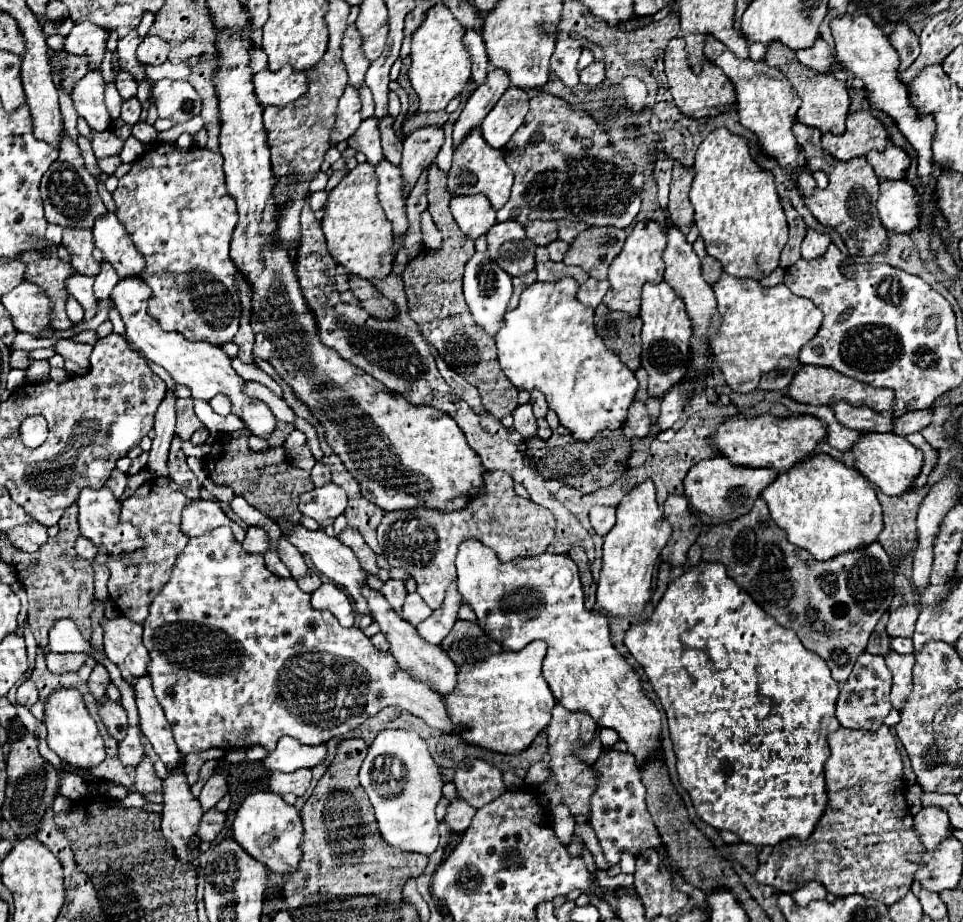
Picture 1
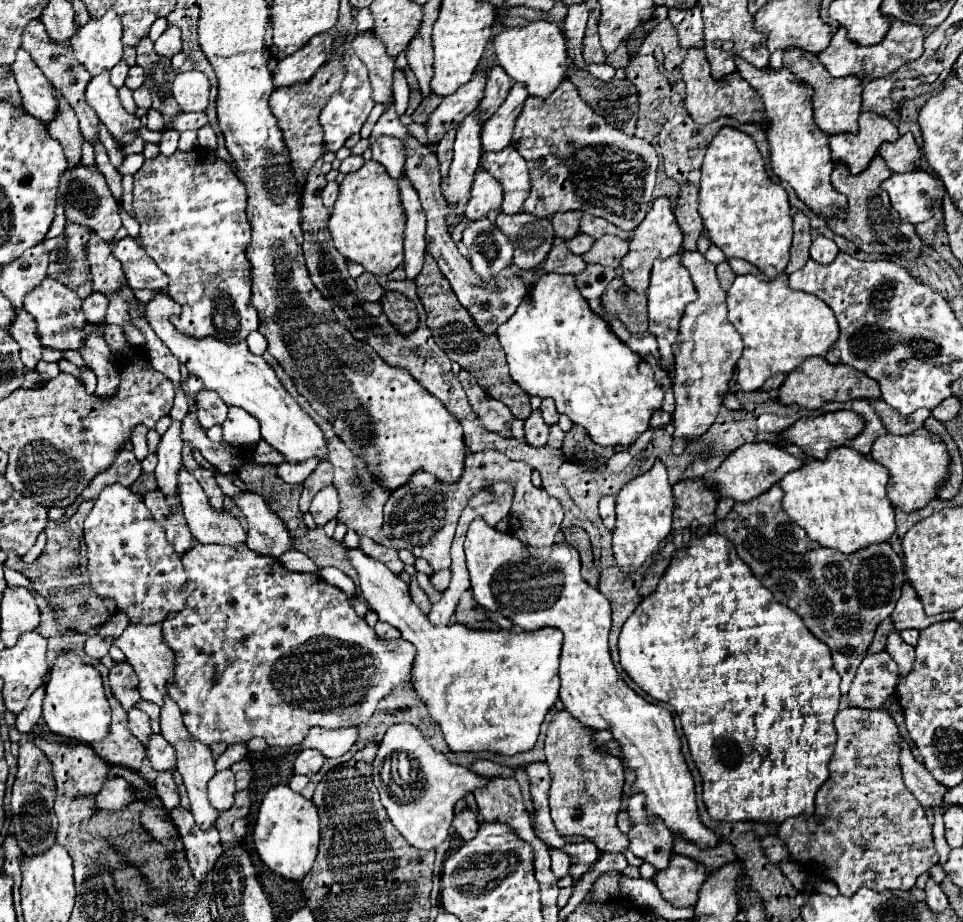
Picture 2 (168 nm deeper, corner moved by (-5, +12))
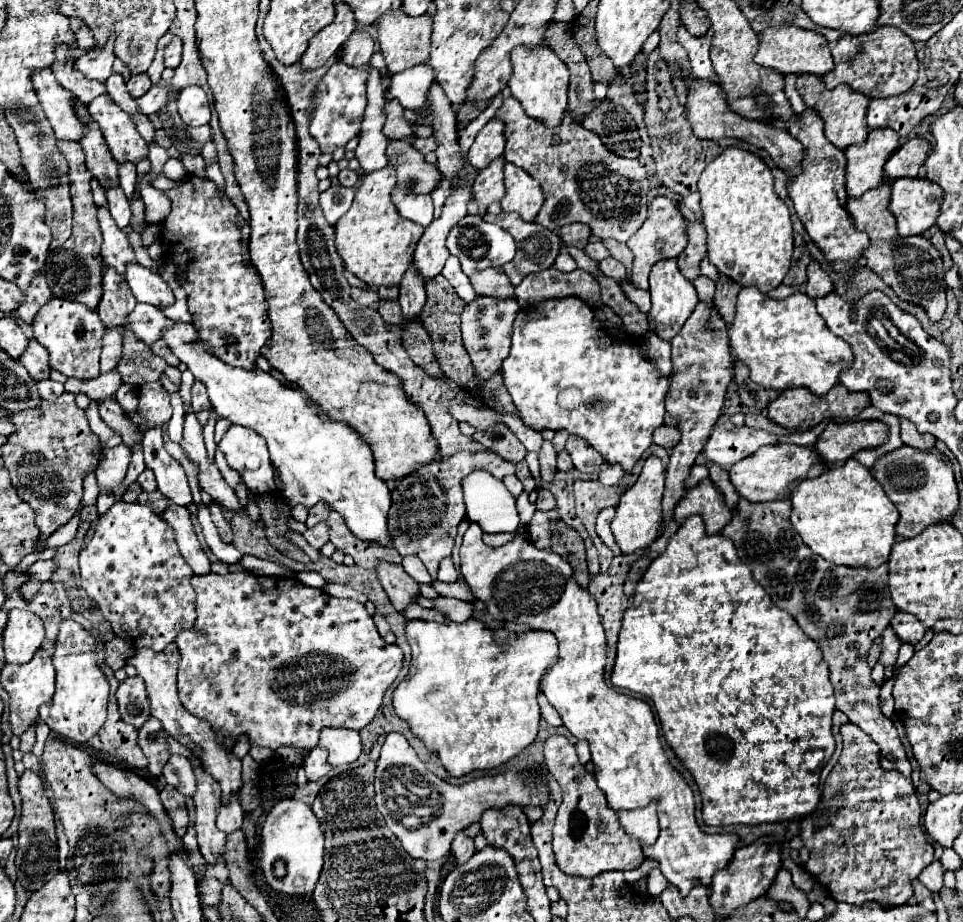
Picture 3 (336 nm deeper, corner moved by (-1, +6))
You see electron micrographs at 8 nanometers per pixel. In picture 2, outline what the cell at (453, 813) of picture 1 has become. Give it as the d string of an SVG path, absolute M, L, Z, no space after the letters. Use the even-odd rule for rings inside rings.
M466 807L462 813L456 813L454 819L452 819L452 827L454 831L464 839L472 839L476 835L476 829L478 829L478 819L476 819L476 811Z

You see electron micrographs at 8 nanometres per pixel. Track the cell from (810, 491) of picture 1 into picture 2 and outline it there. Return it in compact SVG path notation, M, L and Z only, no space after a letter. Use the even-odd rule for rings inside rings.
M850 447L830 449L824 461L806 461L800 469L786 473L778 485L784 491L784 513L822 547L854 553L872 543L884 543L894 533L894 507L886 495L888 469Z

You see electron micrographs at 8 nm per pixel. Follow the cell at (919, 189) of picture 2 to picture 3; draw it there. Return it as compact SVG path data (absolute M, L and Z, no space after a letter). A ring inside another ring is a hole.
M896 179L892 183L890 211L898 221L900 237L922 235L940 215L942 191L926 179Z

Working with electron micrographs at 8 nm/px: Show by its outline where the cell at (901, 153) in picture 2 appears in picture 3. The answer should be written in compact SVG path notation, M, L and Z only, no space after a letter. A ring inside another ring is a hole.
M912 137L908 139L884 165L884 173L888 179L898 179L898 177L916 177L920 167L924 165L928 153L930 153L930 143L926 139Z

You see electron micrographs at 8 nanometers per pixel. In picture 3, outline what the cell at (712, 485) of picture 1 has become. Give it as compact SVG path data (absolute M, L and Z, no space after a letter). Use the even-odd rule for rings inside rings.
M768 445L760 447L748 459L736 463L730 469L730 479L740 493L740 497L748 501L782 501L790 499L792 489L804 481L824 473L824 461L816 453L814 447L800 447L800 445Z

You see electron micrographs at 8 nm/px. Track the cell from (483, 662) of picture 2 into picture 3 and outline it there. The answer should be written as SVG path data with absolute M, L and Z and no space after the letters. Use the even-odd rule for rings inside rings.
M470 619L464 623L408 621L406 637L412 647L412 663L408 675L394 689L392 705L396 715L408 723L410 731L426 749L440 757L440 763L452 777L498 767L536 739L540 721L540 707L536 701L540 679L558 659L558 641L552 633L526 631L510 635L506 629L490 631L482 621Z

